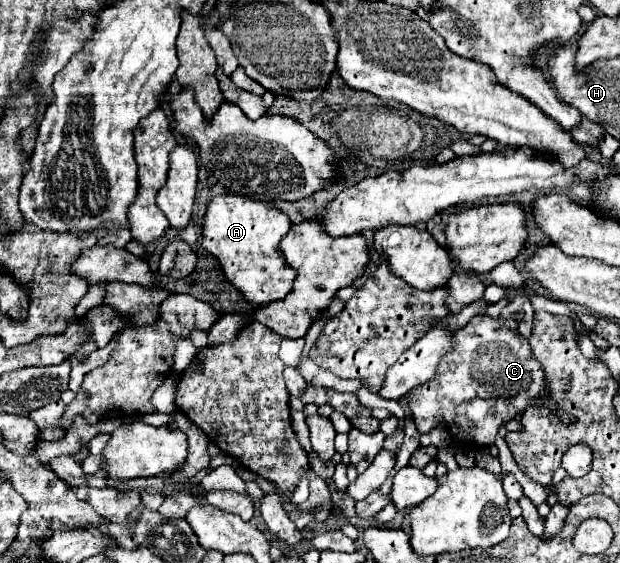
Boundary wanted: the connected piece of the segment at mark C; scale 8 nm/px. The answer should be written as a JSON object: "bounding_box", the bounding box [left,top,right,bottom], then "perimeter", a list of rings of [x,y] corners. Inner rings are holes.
{"bounding_box":[407,310,543,446],"perimeter":[[[522,310],[509,316],[475,316],[465,328],[455,330],[453,352],[447,354],[435,380],[417,386],[407,394],[409,410],[421,434],[443,422],[459,446],[489,446],[507,414],[521,412],[543,394],[543,374],[531,355],[527,339],[517,330]]]}

